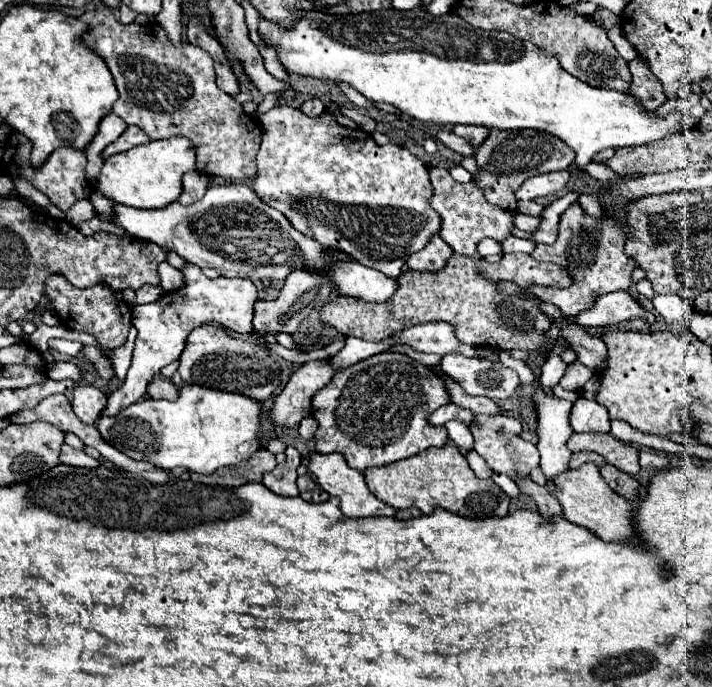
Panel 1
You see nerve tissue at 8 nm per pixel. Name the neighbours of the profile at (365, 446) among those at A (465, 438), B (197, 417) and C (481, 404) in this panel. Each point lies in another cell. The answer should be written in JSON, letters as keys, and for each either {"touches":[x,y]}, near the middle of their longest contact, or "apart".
{"A":{"touches":[447,433]},"B":"apart","C":{"touches":[447,390]}}

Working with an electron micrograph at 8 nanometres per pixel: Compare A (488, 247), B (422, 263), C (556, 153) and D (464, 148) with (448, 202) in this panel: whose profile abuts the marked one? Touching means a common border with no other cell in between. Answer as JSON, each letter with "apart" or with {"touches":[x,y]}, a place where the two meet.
{"A":{"touches":[481,240]},"B":{"touches":[446,242]},"C":{"touches":[488,201]},"D":"apart"}

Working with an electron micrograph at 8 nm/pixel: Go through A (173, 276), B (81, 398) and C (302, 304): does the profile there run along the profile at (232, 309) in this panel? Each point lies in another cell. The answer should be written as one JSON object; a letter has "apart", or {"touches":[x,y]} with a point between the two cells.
{"A":{"touches":[177,288]},"B":{"touches":[105,406]},"C":{"touches":[253,312]}}

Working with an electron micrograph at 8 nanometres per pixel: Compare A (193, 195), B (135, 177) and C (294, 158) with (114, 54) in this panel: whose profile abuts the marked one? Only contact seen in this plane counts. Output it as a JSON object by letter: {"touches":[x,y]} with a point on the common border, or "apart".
{"A":{"touches":[202,173]},"B":{"touches":[186,138]},"C":{"touches":[258,149]}}

